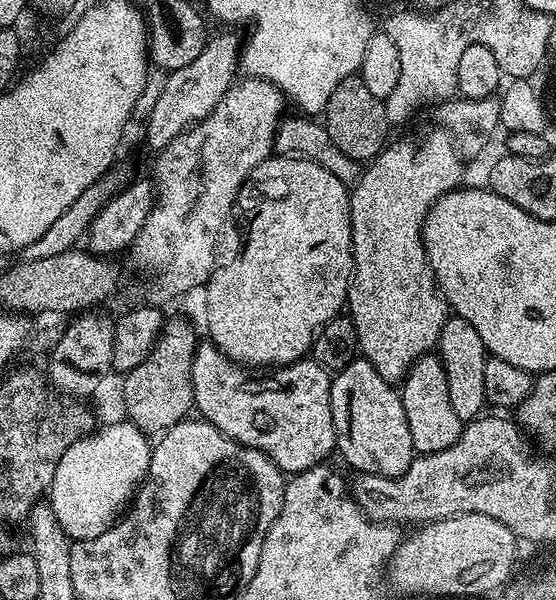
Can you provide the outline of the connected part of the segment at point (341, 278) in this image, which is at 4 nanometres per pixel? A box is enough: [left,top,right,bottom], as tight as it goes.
[205,157,355,365]

